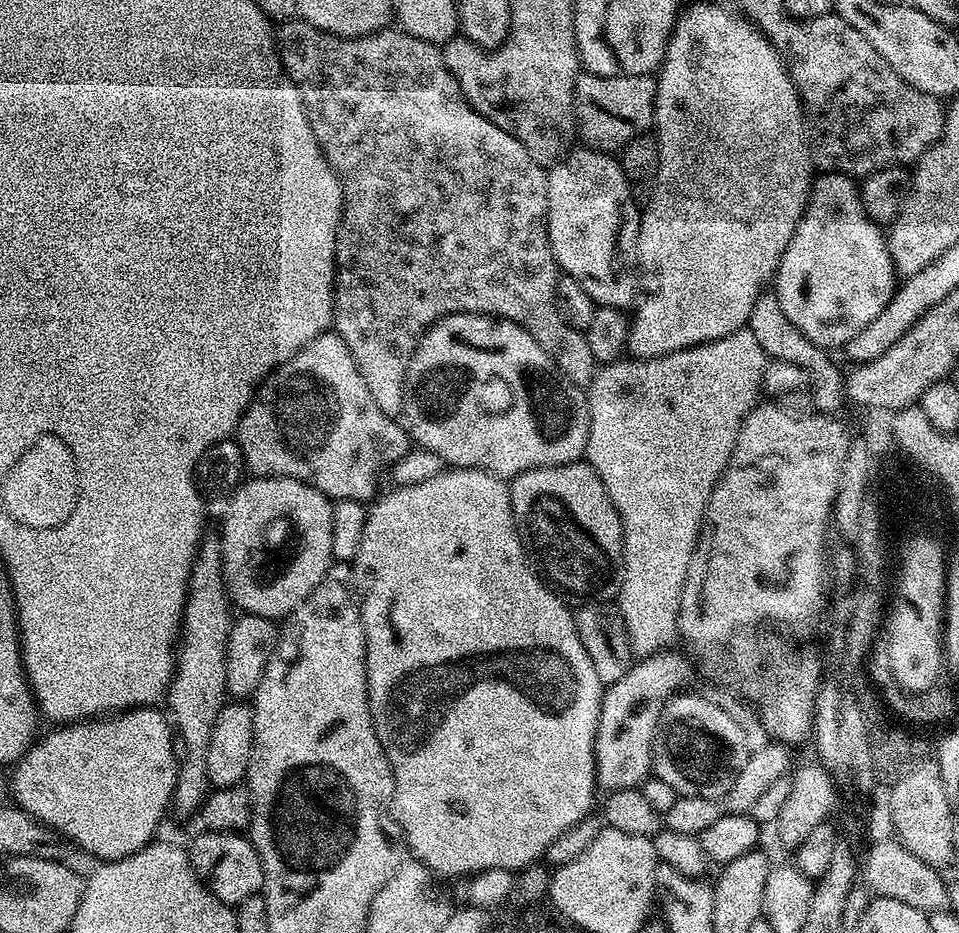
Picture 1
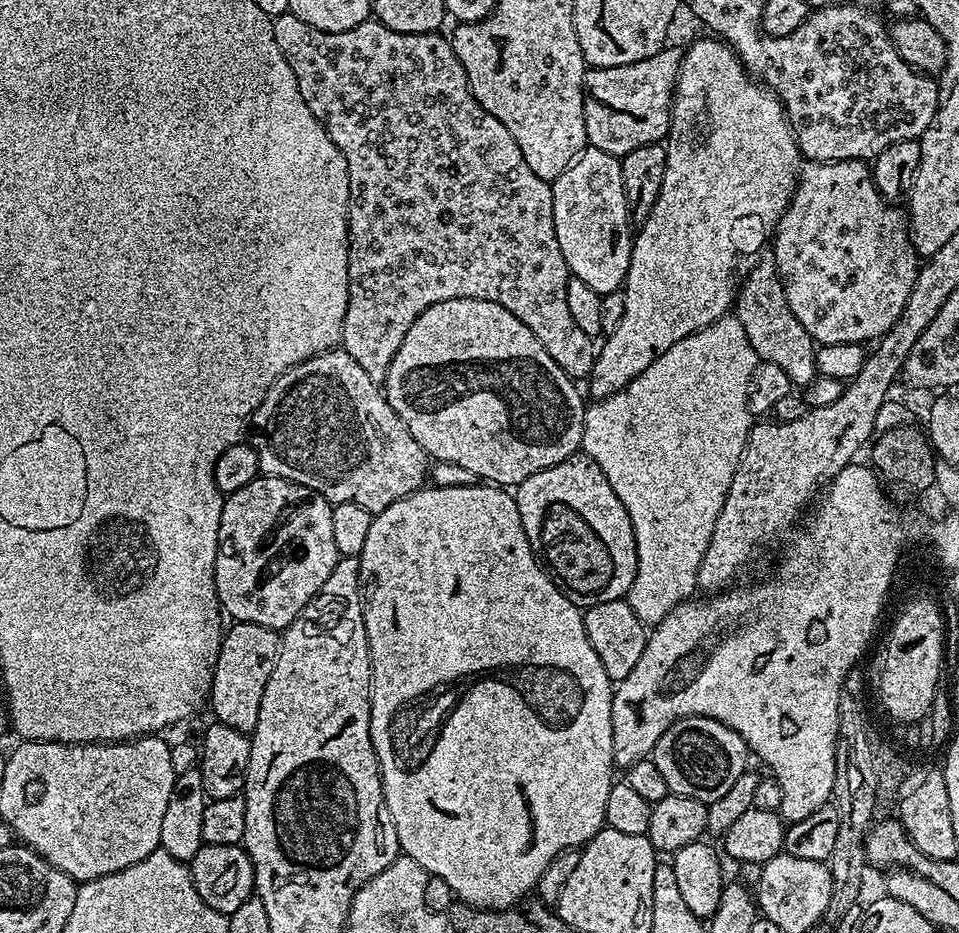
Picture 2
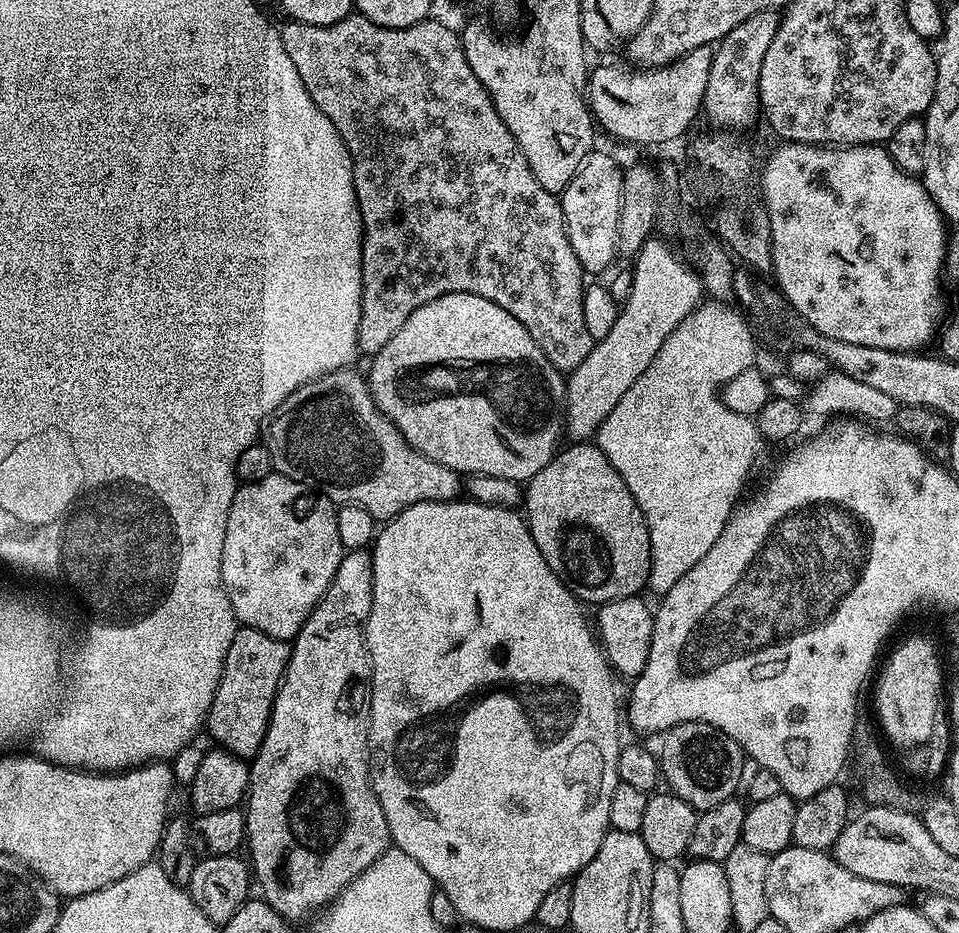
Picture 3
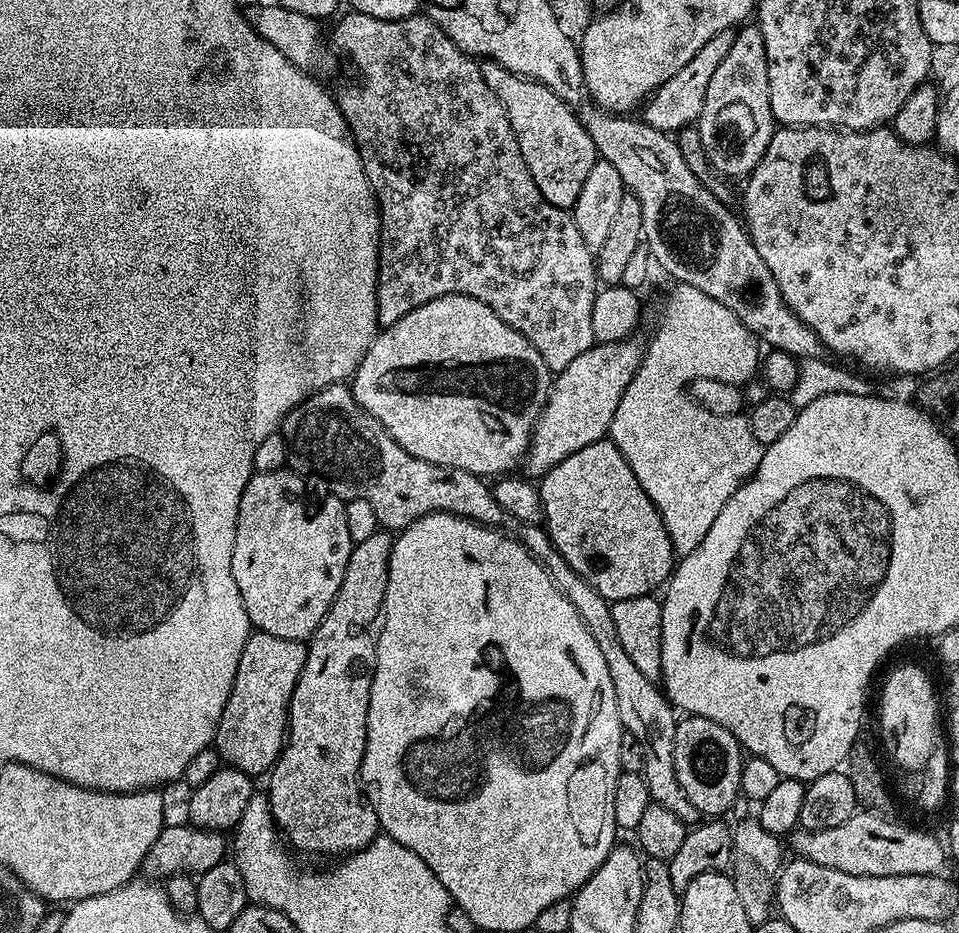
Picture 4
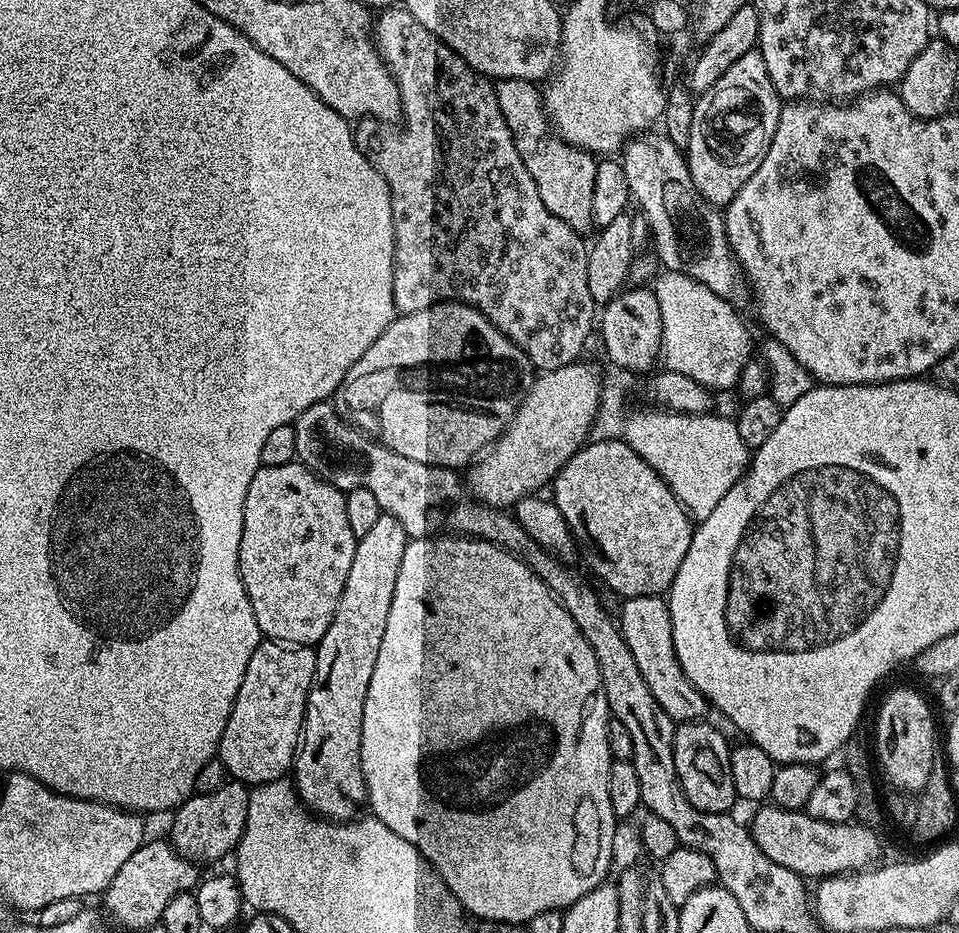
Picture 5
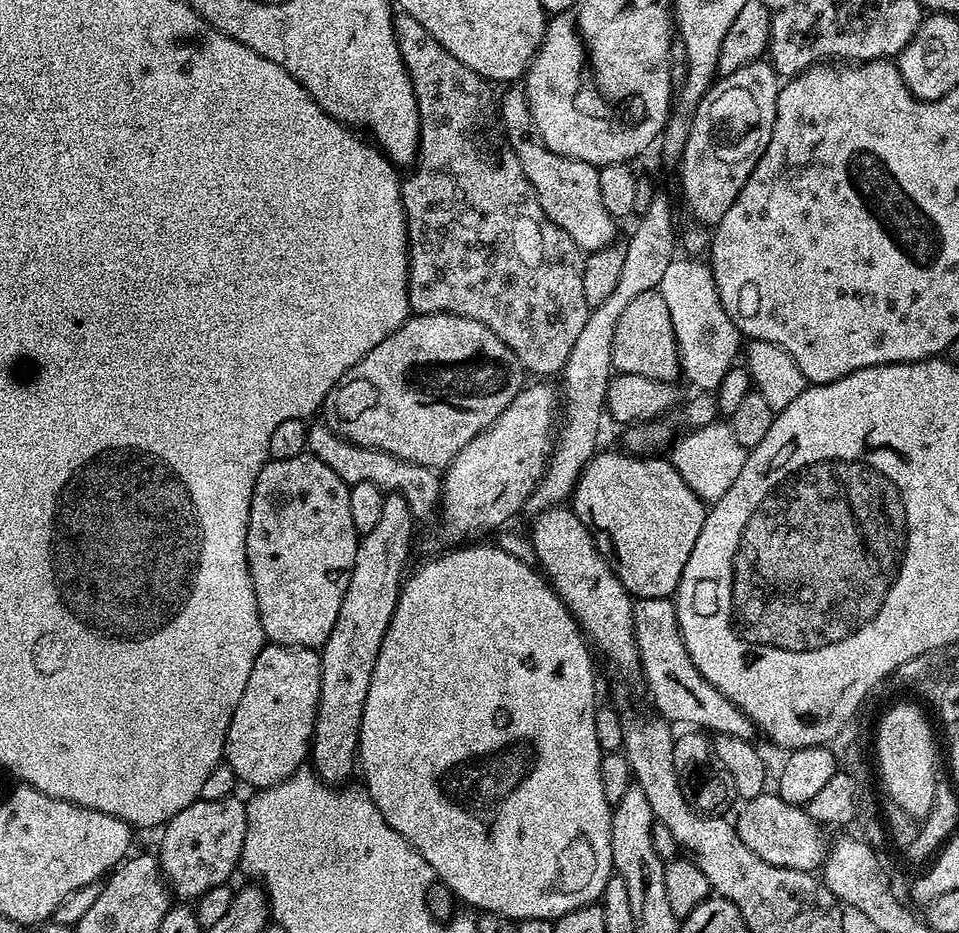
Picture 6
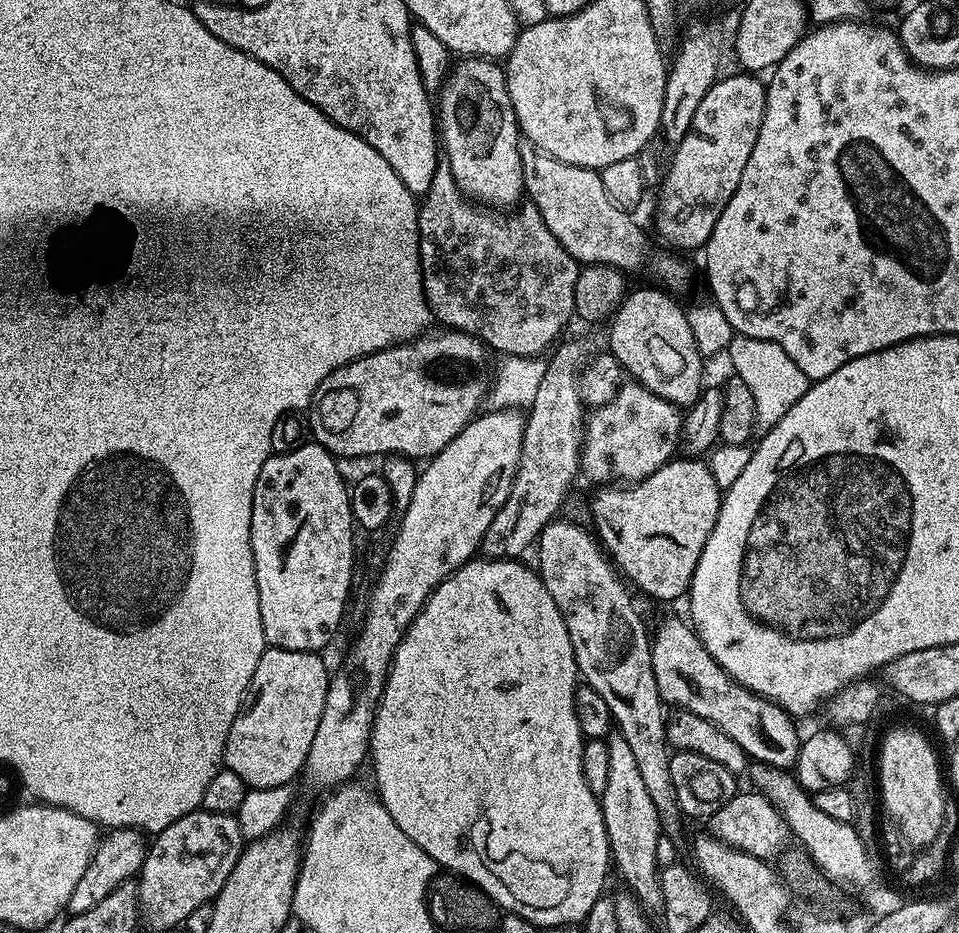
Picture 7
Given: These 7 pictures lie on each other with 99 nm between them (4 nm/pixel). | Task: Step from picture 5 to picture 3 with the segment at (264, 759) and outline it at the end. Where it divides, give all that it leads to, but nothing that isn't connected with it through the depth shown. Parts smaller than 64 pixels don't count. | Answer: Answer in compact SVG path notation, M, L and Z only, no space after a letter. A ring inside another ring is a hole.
M237 627L234 642L230 642L230 650L226 650L222 678L206 721L206 732L216 739L219 747L245 758L258 754L291 653L289 641L270 638L270 634L262 634L262 630Z

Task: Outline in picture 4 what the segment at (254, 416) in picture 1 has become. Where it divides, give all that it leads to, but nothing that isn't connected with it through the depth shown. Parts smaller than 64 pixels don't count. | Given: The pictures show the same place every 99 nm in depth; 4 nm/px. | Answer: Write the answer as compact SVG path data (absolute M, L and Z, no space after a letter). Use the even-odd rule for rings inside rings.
M347 383L331 384L321 392L307 396L297 408L288 412L282 425L282 435L288 446L287 467L291 471L297 476L313 476L321 480L331 495L345 502L370 502L378 522L385 529L403 530L418 518L435 512L448 512L451 516L461 516L497 530L503 529L503 524L507 522L507 535L517 540L547 570L554 586L570 602L570 606L578 610L578 618L582 618L594 642L598 642L598 650L602 650L602 658L606 658L606 667L610 669L610 682L614 682L621 729L640 743L644 755L642 775L650 790L652 803L666 806L666 810L672 810L685 825L697 823L697 810L690 798L686 798L674 770L677 713L663 691L650 678L646 678L646 674L642 674L622 650L618 630L614 630L612 604L602 598L590 582L583 580L562 558L562 554L558 554L547 528L540 524L524 524L518 518L509 516L502 506L498 506L491 487L481 477L466 470L431 464L402 450L402 446L390 438L388 431L376 419L357 406Z

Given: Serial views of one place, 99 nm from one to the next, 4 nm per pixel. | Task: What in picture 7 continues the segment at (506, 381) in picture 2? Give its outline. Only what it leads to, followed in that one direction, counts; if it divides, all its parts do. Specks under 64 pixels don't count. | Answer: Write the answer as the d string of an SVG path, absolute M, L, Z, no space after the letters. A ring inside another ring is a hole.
M432 330L411 342L363 356L330 373L322 386L318 386L311 402L315 443L337 458L395 454L424 462L454 442L487 401L494 379L494 364L488 361L489 349L476 336L455 330L439 331Z

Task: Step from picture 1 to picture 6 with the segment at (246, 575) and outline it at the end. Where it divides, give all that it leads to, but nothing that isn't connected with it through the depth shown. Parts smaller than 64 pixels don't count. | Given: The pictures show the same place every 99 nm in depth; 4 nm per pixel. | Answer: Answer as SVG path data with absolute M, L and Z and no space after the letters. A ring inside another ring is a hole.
M311 454L285 460L269 459L258 474L248 515L246 558L262 630L271 643L320 650L326 638L330 638L338 610L342 610L342 594L346 594L354 570L358 543L354 517L350 514L349 487L338 474L334 474L334 470L330 470L330 466L326 466L326 462Z

